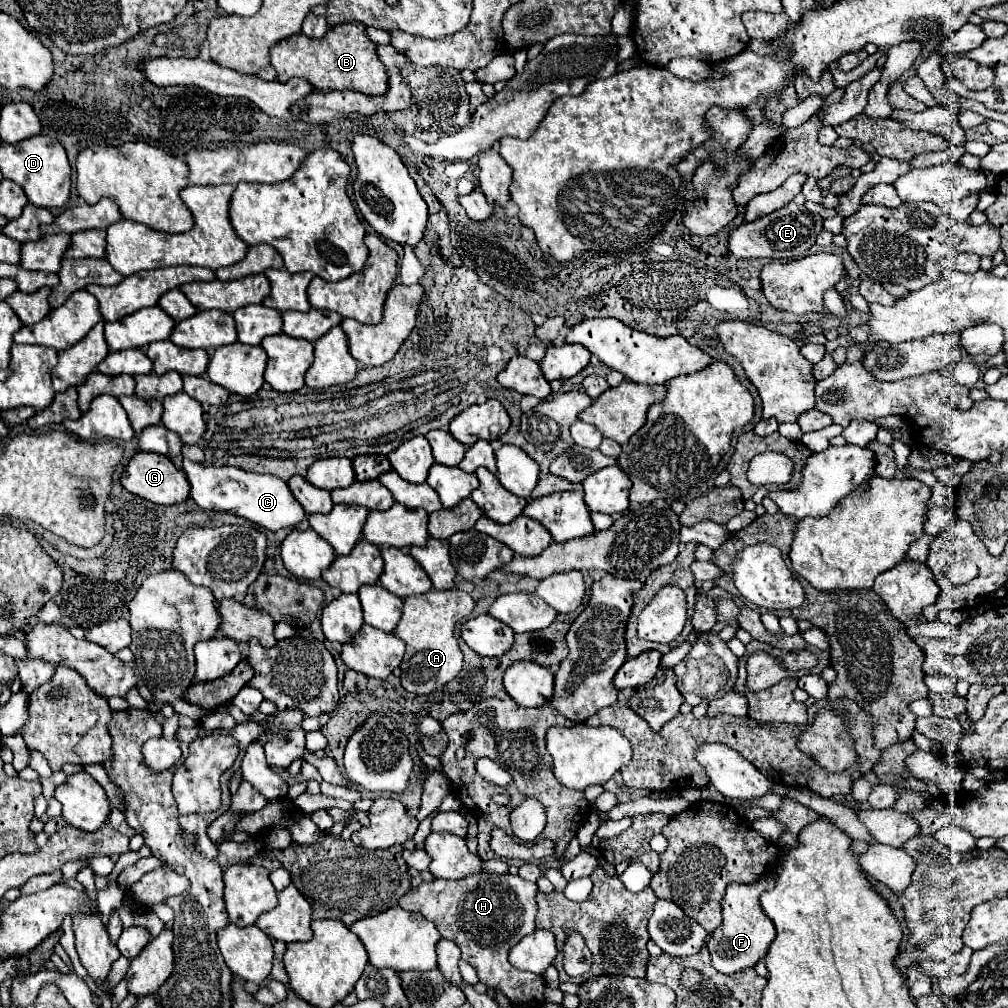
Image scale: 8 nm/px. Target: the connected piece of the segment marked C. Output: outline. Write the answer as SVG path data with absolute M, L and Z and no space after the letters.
M184 459L182 469L190 483L190 497L204 511L228 511L258 523L264 529L278 531L282 527L294 527L304 519L304 509L298 505L286 481L274 475L258 475L238 467L214 467L200 465Z

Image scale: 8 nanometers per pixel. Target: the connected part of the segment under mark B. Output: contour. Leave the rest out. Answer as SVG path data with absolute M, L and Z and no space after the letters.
M342 23L326 31L322 39L310 39L296 33L270 47L270 59L276 69L278 81L302 77L310 81L318 91L352 89L366 95L384 95L388 91L388 73L378 59L376 43L366 35L366 25Z

